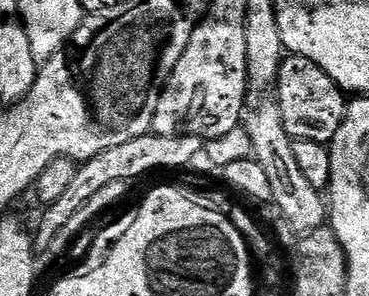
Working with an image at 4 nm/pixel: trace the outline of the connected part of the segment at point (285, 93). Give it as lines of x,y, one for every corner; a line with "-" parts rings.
287,55
279,68
278,89
277,104
287,134
297,141
312,141
330,146
345,119
349,104
344,90
339,88
337,82
325,71
321,71
313,59

